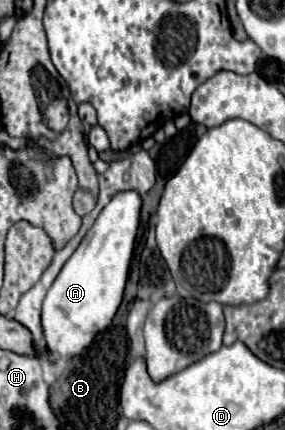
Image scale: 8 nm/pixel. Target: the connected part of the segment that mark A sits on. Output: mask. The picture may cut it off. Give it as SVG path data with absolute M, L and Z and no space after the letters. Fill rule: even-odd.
M117 192L101 210L93 228L85 234L49 288L43 302L43 332L47 342L47 358L51 362L81 354L85 346L89 346L93 338L111 324L123 298L139 228L139 214L139 192Z

